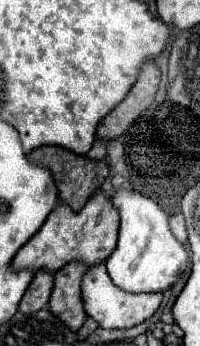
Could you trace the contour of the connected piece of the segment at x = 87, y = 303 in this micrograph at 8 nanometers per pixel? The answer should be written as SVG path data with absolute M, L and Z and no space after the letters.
M105 263L89 267L87 275L83 275L83 309L87 311L89 317L93 317L105 329L127 329L127 327L135 327L135 325L143 323L145 319L149 319L157 311L161 299L163 299L161 293L139 295L139 293L121 291L109 279Z

